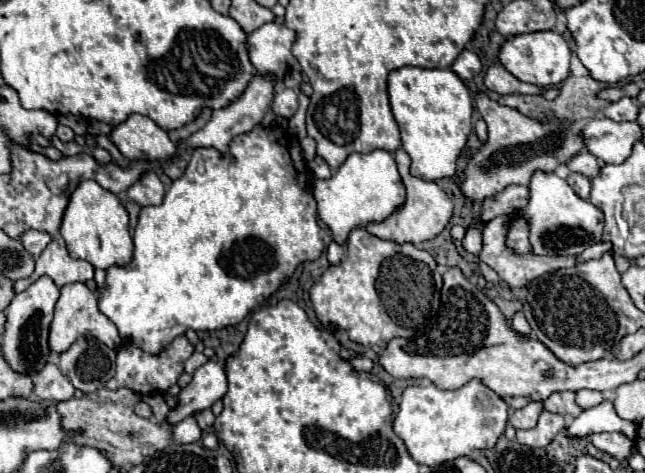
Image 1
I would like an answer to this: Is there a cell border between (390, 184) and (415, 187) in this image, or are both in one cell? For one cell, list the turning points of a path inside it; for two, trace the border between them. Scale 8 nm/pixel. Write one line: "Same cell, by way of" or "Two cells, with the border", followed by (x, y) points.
Two cells, with the border (364, 226), (373, 221), (385, 220), (405, 200), (405, 188), (403, 187), (393, 153)

